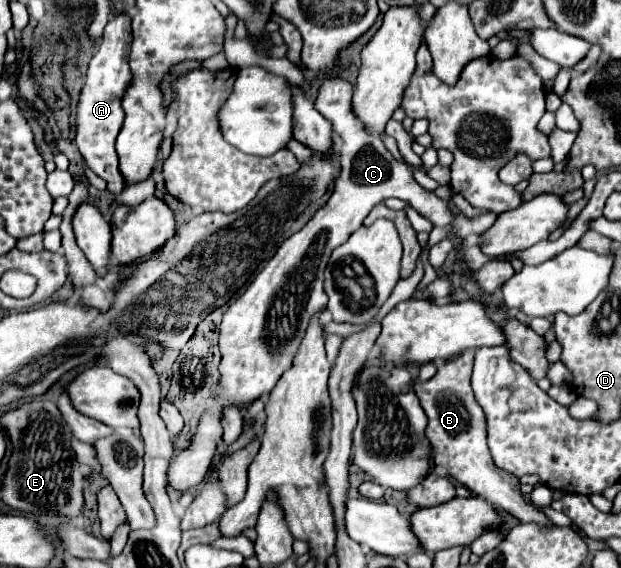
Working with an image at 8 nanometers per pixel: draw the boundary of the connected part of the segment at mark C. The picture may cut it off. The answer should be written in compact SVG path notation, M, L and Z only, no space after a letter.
M326 77L320 83L314 105L326 119L330 119L334 133L342 137L342 147L338 153L340 173L334 193L328 203L304 225L304 229L280 245L276 255L256 275L246 293L240 295L224 313L220 325L222 361L218 365L218 393L202 413L190 445L170 463L168 481L176 491L188 491L206 479L218 439L222 439L224 411L228 407L236 407L240 411L248 409L258 397L270 393L282 373L292 367L292 359L298 353L310 319L326 309L328 299L324 293L324 269L332 251L362 225L374 205L388 197L400 197L428 217L436 227L444 227L452 221L452 215L448 215L448 203L438 199L432 191L422 189L414 181L410 167L396 161L384 143L364 129L364 123L354 115L352 85L348 81L340 77Z

